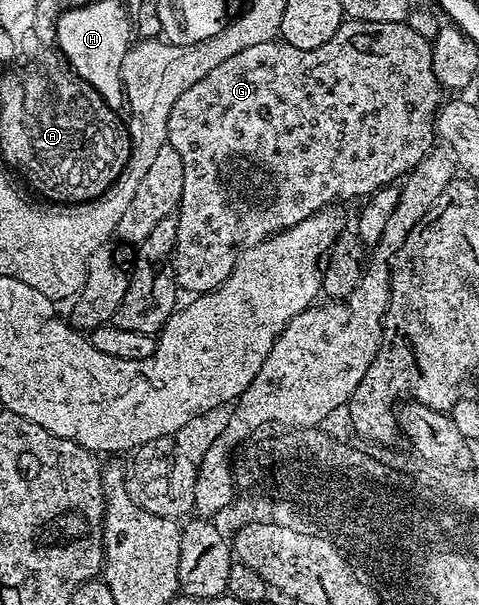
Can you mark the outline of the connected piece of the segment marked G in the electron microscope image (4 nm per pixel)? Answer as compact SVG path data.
M346 19L339 30L335 30L335 34L331 34L331 38L327 38L327 42L323 42L323 46L315 50L299 50L280 38L259 42L259 46L247 46L247 50L239 50L239 54L231 54L231 58L215 66L215 70L211 70L207 78L199 78L195 86L187 86L187 90L179 94L175 106L171 106L171 118L167 118L167 142L183 161L183 198L175 213L175 270L178 289L185 291L186 288L189 294L214 291L233 273L237 260L245 252L251 251L277 232L294 228L299 222L337 202L333 200L349 200L352 196L368 198L372 192L390 187L394 182L408 176L409 171L429 155L435 144L435 121L437 110L443 103L443 89L435 76L431 62L432 53L430 41L418 34L409 22L363 22Z

